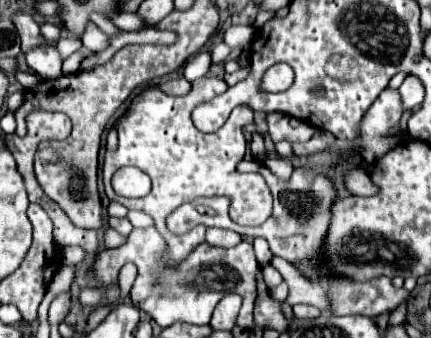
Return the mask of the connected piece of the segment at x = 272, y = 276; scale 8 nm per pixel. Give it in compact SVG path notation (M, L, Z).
M263 265L263 278L269 289L277 287L279 283L283 283L281 273L273 265Z

